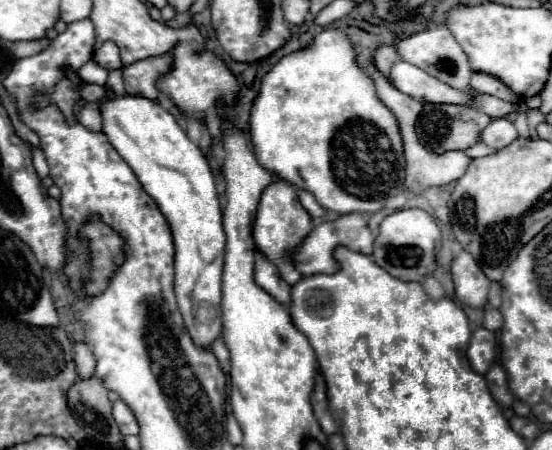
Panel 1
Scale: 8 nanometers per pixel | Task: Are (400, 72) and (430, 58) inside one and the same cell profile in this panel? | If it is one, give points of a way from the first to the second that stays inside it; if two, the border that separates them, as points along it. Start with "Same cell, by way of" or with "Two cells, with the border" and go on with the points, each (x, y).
Two cells, with the border (400, 60), (416, 65), (431, 77), (442, 81), (442, 84), (449, 85), (450, 88), (470, 91)

